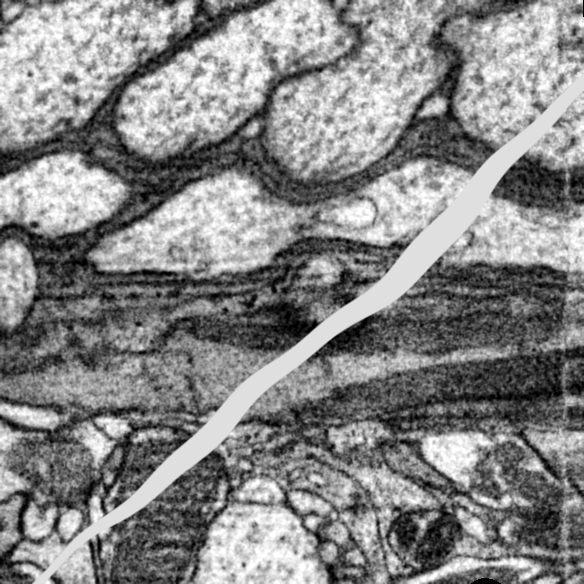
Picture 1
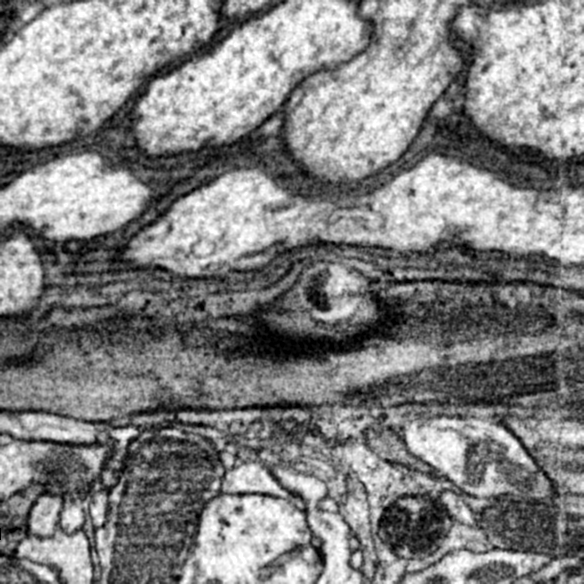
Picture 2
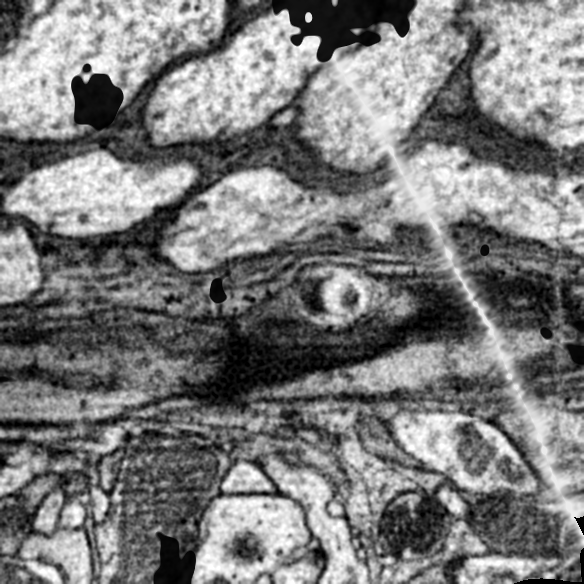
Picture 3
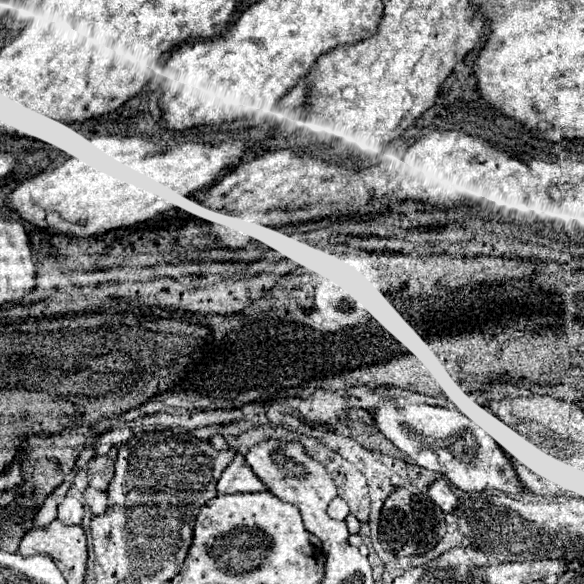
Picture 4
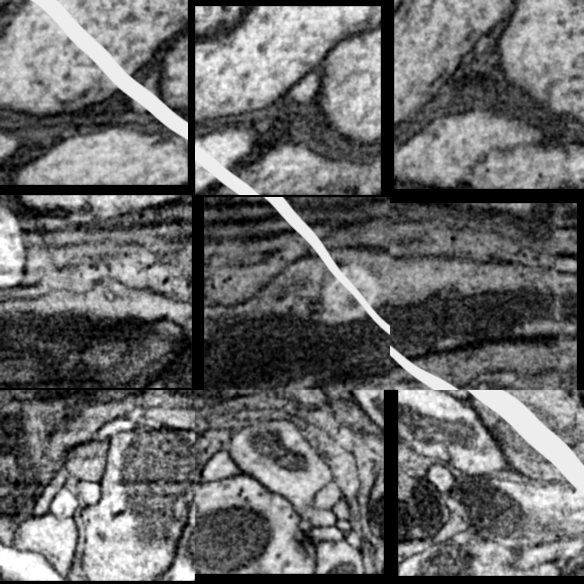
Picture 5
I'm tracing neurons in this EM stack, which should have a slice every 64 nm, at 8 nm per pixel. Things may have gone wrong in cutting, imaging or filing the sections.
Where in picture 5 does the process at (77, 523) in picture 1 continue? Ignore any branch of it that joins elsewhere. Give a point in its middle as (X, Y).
(64, 506)

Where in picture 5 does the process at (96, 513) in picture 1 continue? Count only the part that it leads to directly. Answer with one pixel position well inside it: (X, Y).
(91, 492)

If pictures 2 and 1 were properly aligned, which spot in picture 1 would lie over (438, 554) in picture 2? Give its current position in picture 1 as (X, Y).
(444, 560)

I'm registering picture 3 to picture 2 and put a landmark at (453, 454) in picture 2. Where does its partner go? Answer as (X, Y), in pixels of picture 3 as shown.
(455, 458)

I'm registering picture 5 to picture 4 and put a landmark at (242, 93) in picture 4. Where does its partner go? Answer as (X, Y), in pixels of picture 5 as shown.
(241, 93)

